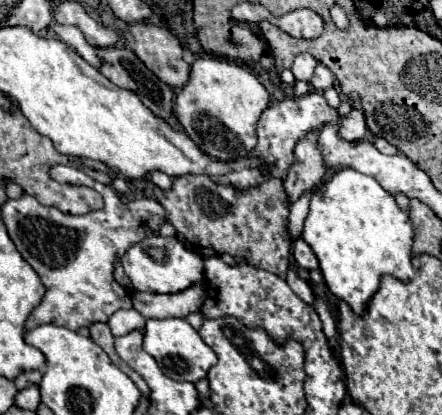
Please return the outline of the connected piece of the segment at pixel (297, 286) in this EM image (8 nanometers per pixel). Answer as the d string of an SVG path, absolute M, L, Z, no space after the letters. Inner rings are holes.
M290 270L288 272L288 278L286 278L286 282L288 282L288 286L308 304L308 306L314 306L314 294L312 294L312 288L304 282L304 280L300 280L298 276L296 276L296 270Z

